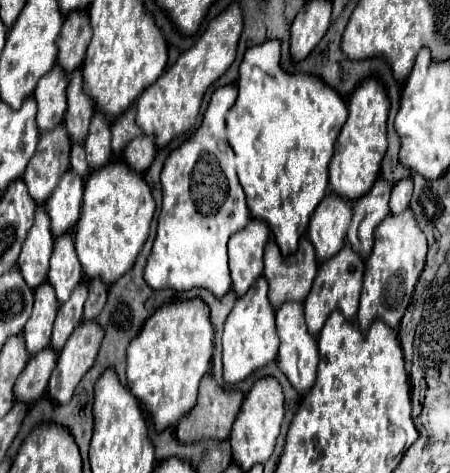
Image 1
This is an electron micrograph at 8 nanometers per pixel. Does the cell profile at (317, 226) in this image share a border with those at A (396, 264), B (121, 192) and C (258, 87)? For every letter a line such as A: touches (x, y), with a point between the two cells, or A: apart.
A: apart
B: apart
C: touches (312, 213)

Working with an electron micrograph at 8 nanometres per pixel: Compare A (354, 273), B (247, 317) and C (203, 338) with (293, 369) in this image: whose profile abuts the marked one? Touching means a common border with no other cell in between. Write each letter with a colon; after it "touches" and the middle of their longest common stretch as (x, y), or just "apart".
A: touches (306, 322)
B: touches (277, 334)
C: apart

